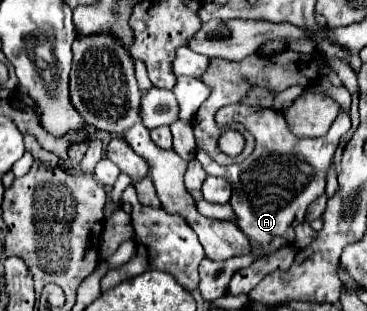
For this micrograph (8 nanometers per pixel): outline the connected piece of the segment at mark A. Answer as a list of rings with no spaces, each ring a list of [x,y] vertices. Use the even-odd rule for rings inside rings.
[[[226,105],[216,113],[218,125],[228,121],[240,121],[256,137],[256,149],[240,165],[220,167],[206,153],[198,153],[196,159],[204,171],[224,175],[232,183],[230,205],[236,213],[236,225],[248,235],[252,243],[264,247],[264,253],[276,251],[278,247],[294,243],[294,227],[304,221],[304,213],[312,201],[324,193],[326,173],[332,167],[332,157],[340,137],[350,129],[350,115],[340,109],[338,117],[330,125],[328,133],[316,139],[294,137],[284,121],[284,115],[274,109],[250,109],[250,105]],[[208,165],[214,167],[208,171]]]

